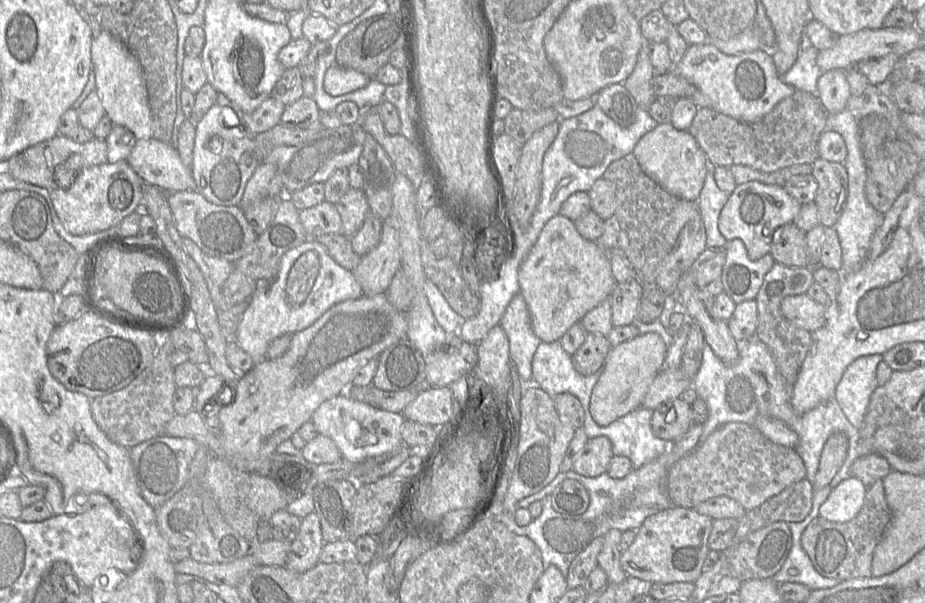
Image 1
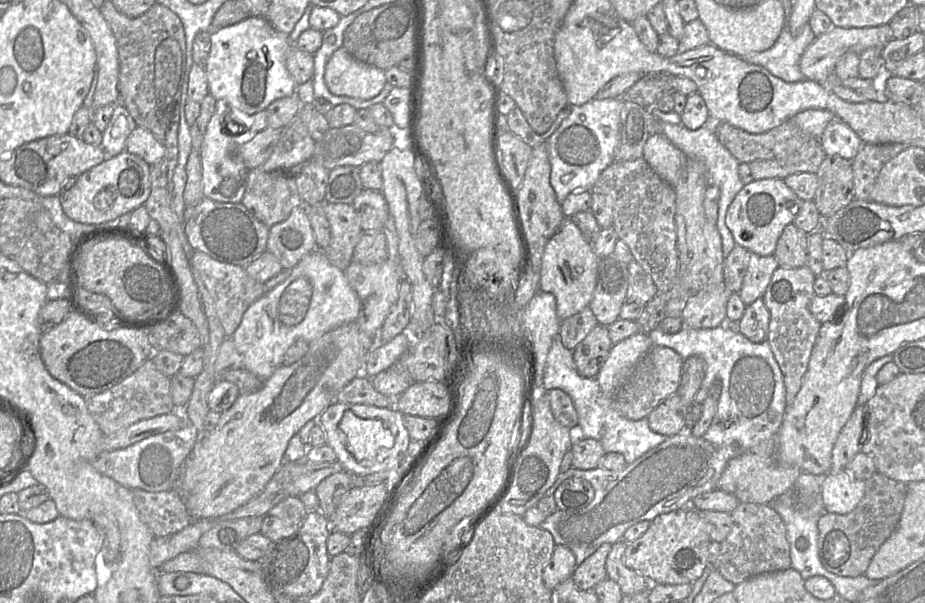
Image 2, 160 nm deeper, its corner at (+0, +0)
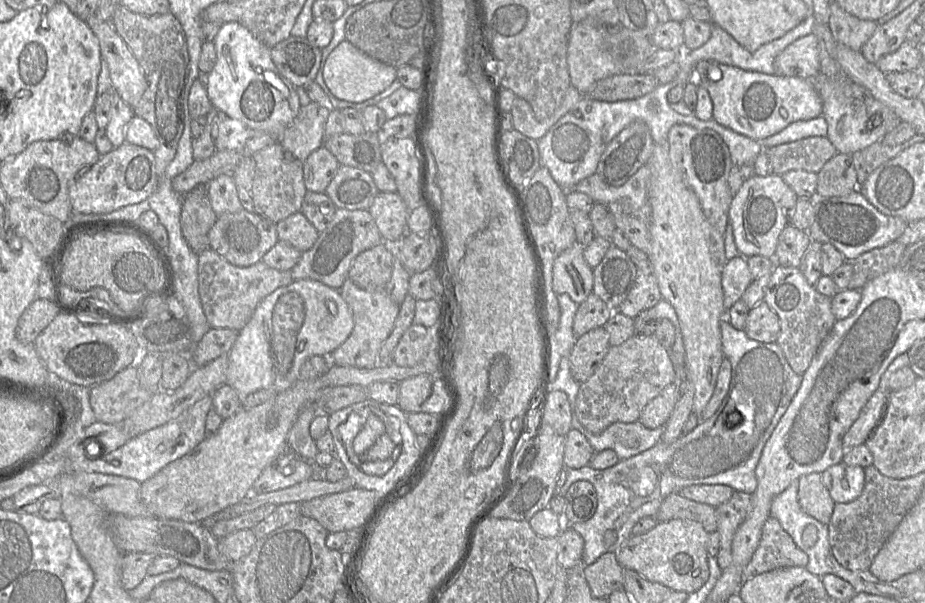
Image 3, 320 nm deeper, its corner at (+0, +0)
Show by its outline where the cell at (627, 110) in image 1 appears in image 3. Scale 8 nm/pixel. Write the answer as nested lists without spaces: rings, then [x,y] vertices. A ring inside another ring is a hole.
[[[635,120],[607,144],[596,174],[607,185],[622,186],[640,167],[647,164],[654,145],[647,124]]]

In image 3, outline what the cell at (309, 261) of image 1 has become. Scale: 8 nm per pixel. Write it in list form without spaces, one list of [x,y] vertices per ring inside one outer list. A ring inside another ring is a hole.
[[[302,279],[302,280],[294,280],[291,284],[289,284],[288,286],[284,286],[284,287],[280,287],[277,288],[275,291],[273,291],[271,294],[269,294],[268,296],[266,296],[256,307],[250,321],[245,325],[245,327],[239,331],[238,333],[238,337],[234,343],[234,345],[232,346],[230,352],[228,353],[228,370],[227,370],[227,377],[226,377],[226,383],[227,385],[229,385],[231,388],[233,388],[235,390],[235,392],[238,395],[238,398],[241,402],[241,407],[242,407],[242,401],[245,400],[245,398],[258,390],[261,389],[274,389],[277,393],[283,392],[287,389],[289,389],[298,379],[299,379],[299,373],[300,373],[300,368],[302,366],[302,364],[311,356],[326,356],[329,357],[338,347],[340,347],[345,340],[349,337],[349,335],[351,334],[352,330],[354,327],[354,320],[353,320],[353,316],[352,316],[352,312],[348,306],[348,304],[346,303],[346,301],[343,299],[343,297],[340,294],[340,291],[337,289],[333,289],[330,288],[328,286],[326,286],[325,284],[316,281],[316,280],[312,280],[312,279]]]

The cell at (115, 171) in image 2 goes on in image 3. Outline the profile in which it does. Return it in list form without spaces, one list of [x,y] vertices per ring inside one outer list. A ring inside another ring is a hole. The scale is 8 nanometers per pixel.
[[[125,141],[85,169],[70,185],[68,193],[73,212],[106,214],[147,200],[157,186],[154,152]]]

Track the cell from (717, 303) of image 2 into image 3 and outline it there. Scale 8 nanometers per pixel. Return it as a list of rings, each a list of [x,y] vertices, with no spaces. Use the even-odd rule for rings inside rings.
[[[737,255],[727,260],[721,274],[723,303],[726,310],[741,299],[743,292],[752,280],[747,258]]]

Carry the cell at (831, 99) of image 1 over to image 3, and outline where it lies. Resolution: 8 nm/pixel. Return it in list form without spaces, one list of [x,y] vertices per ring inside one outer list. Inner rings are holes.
[[[830,1],[828,26],[837,44],[860,51],[876,31],[878,22],[859,19],[842,9],[838,3]]]

